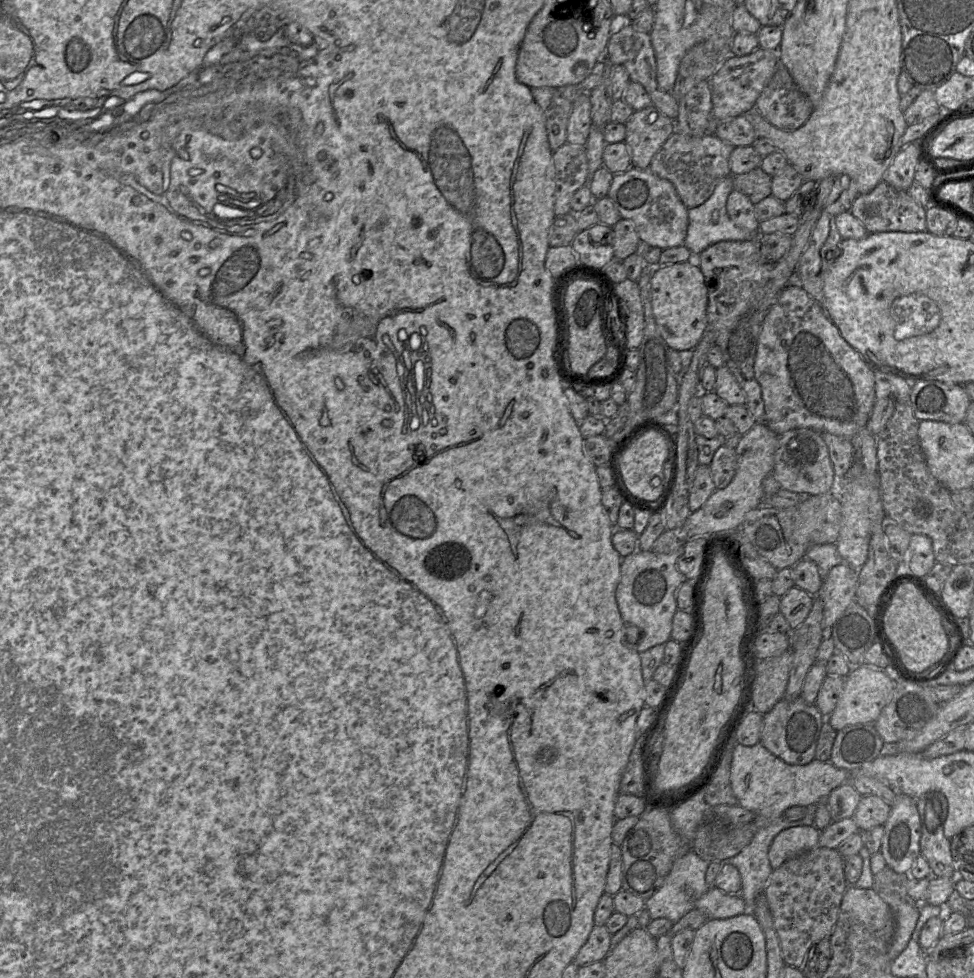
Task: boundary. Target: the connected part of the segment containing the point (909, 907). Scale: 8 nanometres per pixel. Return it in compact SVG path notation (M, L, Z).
M913 901L900 907L895 914L895 934L888 950L891 961L906 948L920 915L920 905Z

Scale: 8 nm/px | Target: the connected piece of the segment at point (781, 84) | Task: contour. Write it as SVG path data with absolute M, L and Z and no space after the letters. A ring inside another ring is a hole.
M781 64L757 99L755 107L768 123L786 132L802 127L814 108Z

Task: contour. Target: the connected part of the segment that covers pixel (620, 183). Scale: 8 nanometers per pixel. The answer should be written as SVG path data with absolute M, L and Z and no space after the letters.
M631 166L613 175L607 196L622 218L632 220L642 244L662 250L683 246L688 228L688 208L681 201L674 185L648 169Z

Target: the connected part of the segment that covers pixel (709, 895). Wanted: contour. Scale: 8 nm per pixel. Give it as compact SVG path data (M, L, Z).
M715 886L709 887L709 890L696 901L695 909L704 912L709 919L726 919L752 913L741 895L726 894Z

